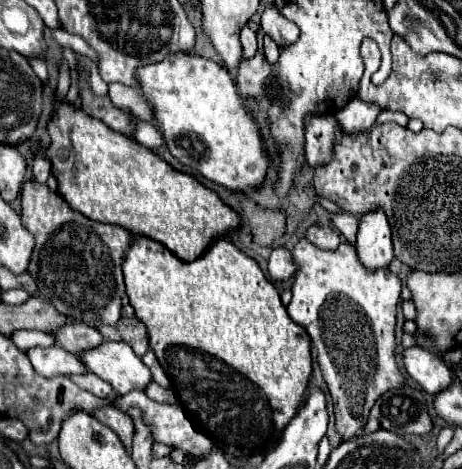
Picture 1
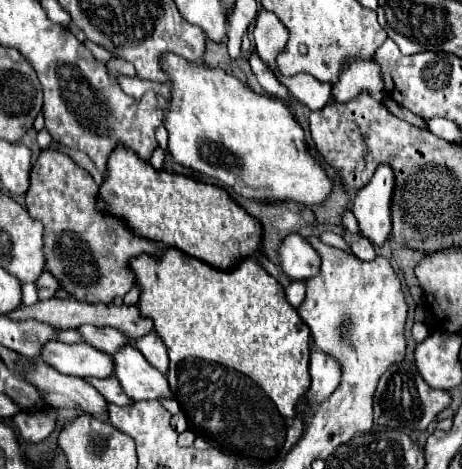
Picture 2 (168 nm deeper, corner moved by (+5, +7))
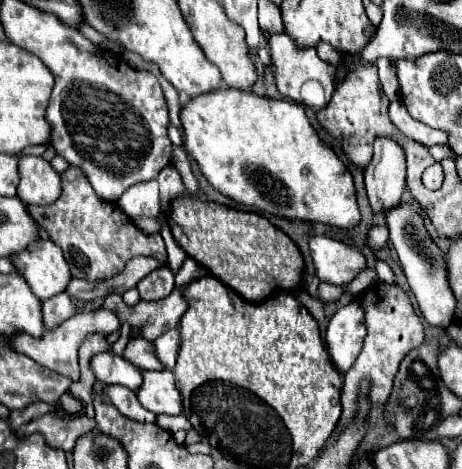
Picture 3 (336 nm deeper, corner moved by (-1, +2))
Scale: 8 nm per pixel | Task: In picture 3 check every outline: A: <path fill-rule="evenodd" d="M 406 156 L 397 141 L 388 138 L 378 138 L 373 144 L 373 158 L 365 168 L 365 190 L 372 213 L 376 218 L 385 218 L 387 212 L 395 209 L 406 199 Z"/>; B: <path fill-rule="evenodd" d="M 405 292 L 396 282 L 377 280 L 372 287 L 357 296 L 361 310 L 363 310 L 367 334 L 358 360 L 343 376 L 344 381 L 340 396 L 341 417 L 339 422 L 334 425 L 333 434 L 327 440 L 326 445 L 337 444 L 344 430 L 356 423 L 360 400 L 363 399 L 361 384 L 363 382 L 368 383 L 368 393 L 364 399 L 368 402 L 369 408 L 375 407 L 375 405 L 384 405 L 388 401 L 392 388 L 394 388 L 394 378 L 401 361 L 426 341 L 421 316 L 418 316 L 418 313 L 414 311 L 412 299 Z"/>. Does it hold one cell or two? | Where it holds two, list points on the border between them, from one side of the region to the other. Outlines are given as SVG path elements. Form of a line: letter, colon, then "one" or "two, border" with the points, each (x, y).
A: one
B: one

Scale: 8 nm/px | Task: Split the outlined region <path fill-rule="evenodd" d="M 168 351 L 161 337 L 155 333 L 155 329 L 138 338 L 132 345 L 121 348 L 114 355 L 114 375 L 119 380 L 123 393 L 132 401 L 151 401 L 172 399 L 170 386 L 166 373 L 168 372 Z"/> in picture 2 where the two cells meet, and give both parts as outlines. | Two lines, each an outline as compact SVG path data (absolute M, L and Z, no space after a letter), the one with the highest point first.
M155 329L138 338L133 342L134 347L138 352L141 352L149 364L153 365L157 371L162 372L164 375L168 372L168 351L161 337L155 333Z
M133 344L115 353L114 375L123 393L132 401L161 401L173 397L167 375L149 364Z

